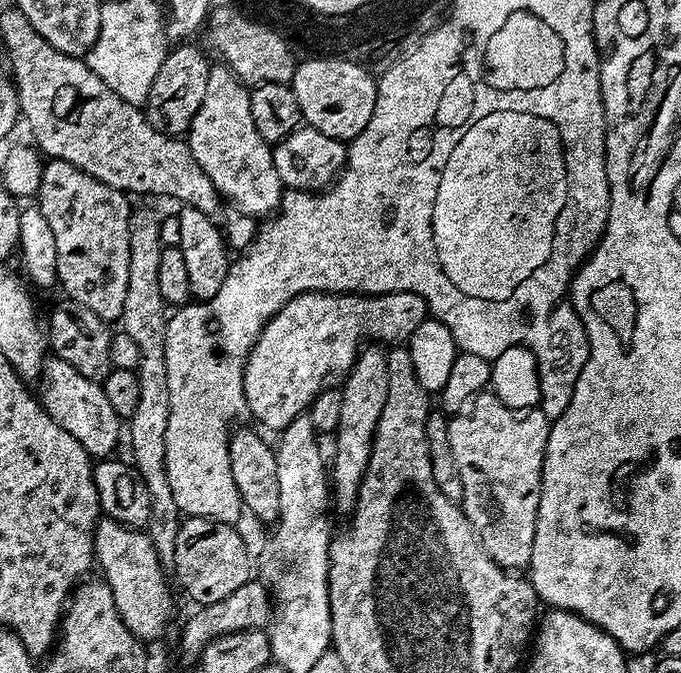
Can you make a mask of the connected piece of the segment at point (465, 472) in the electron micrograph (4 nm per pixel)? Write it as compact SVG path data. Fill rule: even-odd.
M488 390L477 393L471 398L466 410L457 412L448 421L450 454L454 454L454 466L458 466L462 482L462 498L458 503L480 539L484 553L495 564L509 570L524 570L532 563L549 427L550 422L539 406L511 409Z

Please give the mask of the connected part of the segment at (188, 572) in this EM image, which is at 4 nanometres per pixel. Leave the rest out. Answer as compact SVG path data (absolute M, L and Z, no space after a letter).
M190 516L181 523L174 546L174 575L184 592L197 605L222 602L222 598L234 594L254 576L254 560L248 557L248 548L237 529L205 516Z

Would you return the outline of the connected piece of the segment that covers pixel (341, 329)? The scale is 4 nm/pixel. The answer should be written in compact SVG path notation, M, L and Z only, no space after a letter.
M303 292L290 298L268 319L244 364L244 393L251 419L273 430L290 426L296 416L307 413L314 397L325 387L327 376L352 369L364 336L387 346L407 342L426 319L426 302L409 292L383 292L380 296Z

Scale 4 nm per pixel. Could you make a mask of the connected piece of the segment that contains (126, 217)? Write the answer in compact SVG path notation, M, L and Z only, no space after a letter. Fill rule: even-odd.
M49 159L43 165L39 198L38 207L46 214L46 222L50 222L54 243L58 246L56 278L59 287L64 287L63 295L86 306L86 310L94 310L98 318L119 321L122 306L126 306L126 286L130 282L130 222L134 208L128 205L129 197L114 186L106 186L106 182L98 182L98 178L78 170L70 162Z

